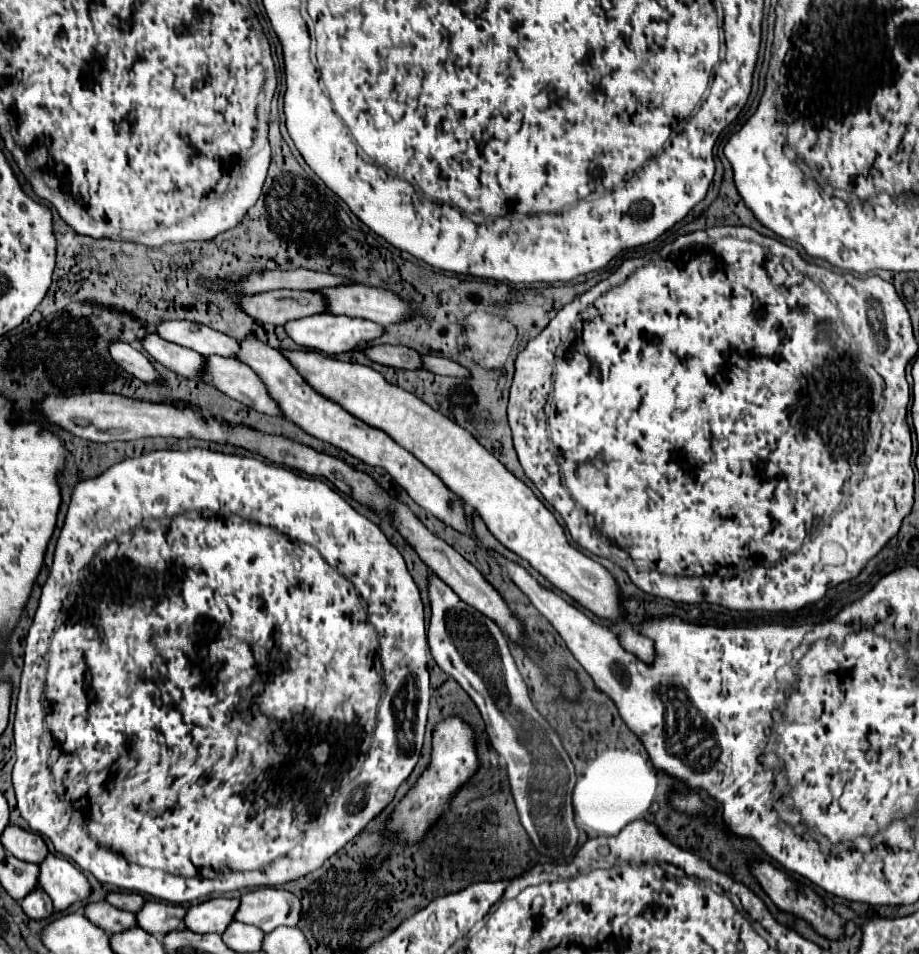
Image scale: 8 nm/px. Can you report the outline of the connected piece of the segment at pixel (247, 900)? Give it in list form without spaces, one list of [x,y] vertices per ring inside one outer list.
[[[263,887],[241,895],[241,905],[235,911],[235,919],[255,925],[263,929],[263,933],[271,933],[281,925],[295,927],[299,913],[301,903],[293,893],[275,887]]]

